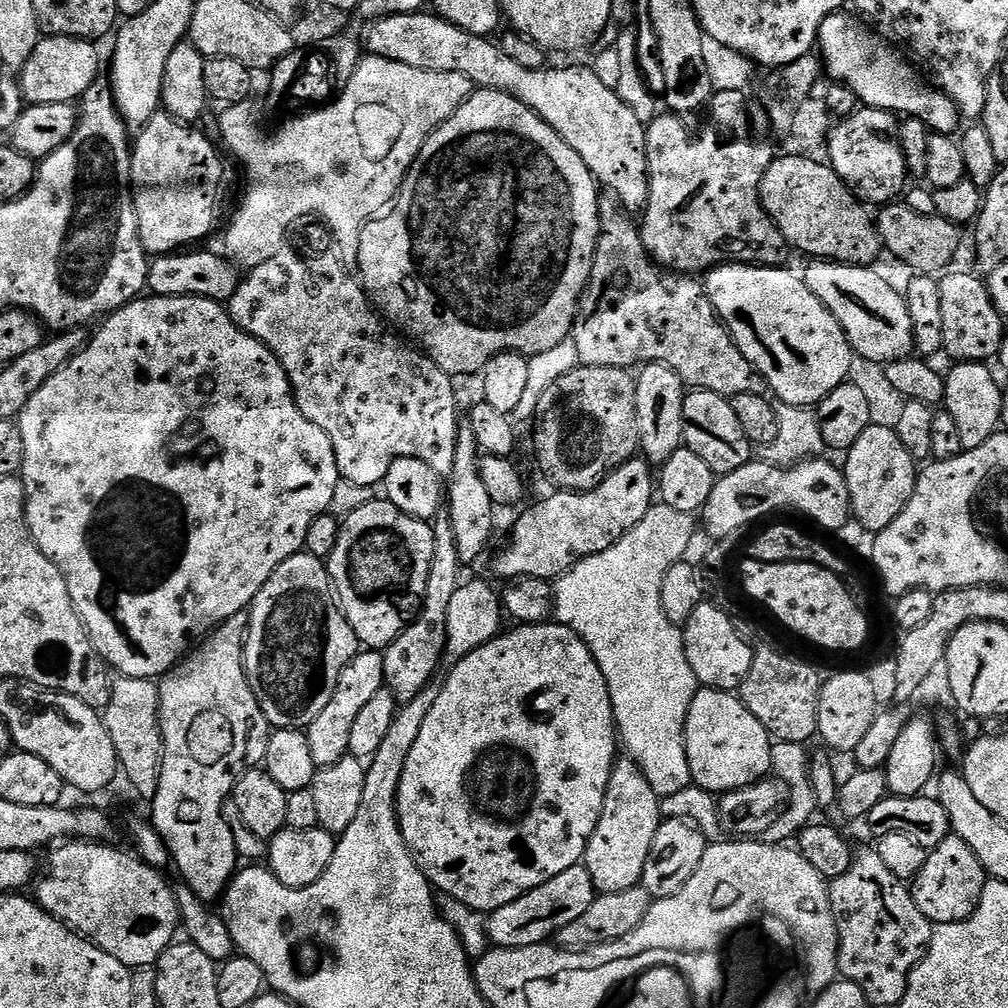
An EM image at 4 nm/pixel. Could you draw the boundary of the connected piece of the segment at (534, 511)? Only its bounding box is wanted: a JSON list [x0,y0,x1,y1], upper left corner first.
[492,458,654,582]

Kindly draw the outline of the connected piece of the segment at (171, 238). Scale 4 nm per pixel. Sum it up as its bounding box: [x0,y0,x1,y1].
[132,110,224,257]

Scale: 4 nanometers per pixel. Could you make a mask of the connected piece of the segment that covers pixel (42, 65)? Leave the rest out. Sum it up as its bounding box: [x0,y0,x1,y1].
[18,35,100,104]

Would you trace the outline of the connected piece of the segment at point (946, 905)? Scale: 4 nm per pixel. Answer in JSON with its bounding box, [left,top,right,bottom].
[910,834,986,926]

